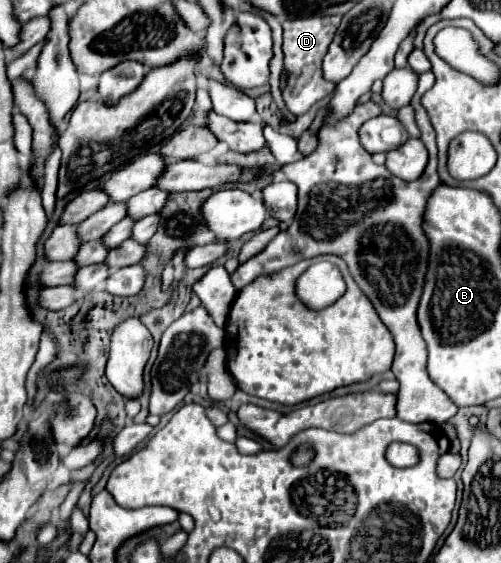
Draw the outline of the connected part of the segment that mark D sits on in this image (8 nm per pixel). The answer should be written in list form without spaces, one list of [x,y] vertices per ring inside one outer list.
[[[312,16],[312,18],[294,18],[284,20],[284,72],[286,86],[282,88],[282,98],[286,102],[286,110],[294,116],[310,110],[318,100],[326,98],[334,92],[336,84],[328,82],[322,74],[322,60],[328,52],[328,46],[340,26],[340,16]]]

